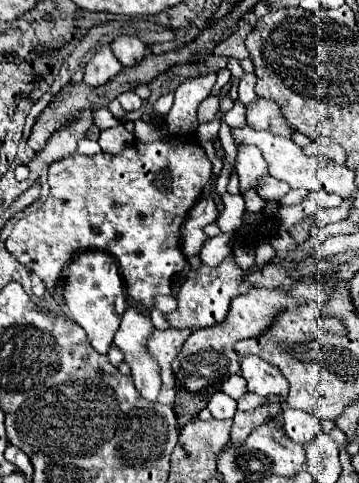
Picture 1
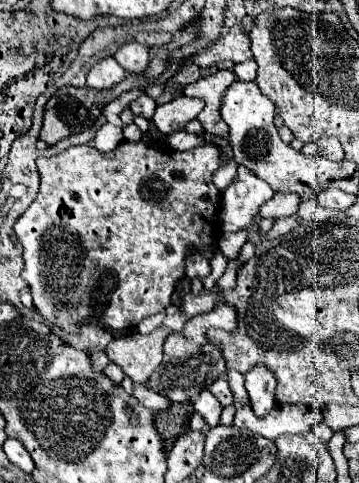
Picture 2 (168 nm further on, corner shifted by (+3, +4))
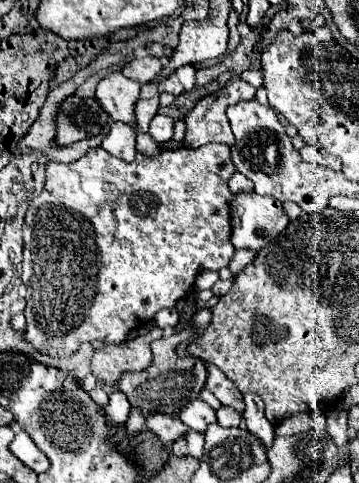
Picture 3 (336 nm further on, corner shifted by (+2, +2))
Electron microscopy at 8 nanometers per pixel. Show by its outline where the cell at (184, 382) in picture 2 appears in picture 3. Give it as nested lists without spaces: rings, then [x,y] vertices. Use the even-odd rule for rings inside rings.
[[[184,328],[168,338],[150,342],[150,350],[154,356],[152,364],[142,372],[124,372],[120,376],[116,388],[126,394],[132,408],[142,410],[144,418],[148,418],[150,412],[178,414],[190,400],[194,400],[194,396],[198,398],[198,394],[202,392],[204,382],[206,382],[206,364],[202,364],[198,358],[192,358],[192,356],[186,356],[182,360],[178,360],[178,356],[176,356],[176,346],[184,338],[188,338],[192,332],[194,332],[194,328]]]

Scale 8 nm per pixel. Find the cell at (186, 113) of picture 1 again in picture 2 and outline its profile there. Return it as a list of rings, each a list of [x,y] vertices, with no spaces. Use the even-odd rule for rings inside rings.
[[[177,96],[169,104],[159,106],[155,110],[155,114],[153,114],[151,120],[153,120],[153,124],[157,126],[159,132],[171,134],[171,132],[183,130],[189,120],[197,118],[197,114],[201,112],[201,108],[203,108],[203,102],[199,98]]]

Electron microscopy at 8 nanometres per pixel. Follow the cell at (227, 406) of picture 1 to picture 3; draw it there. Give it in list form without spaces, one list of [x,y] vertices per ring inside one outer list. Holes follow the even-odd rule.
[[[196,398],[196,400],[192,400],[192,402],[186,406],[186,412],[182,410],[180,420],[182,420],[188,428],[192,428],[192,430],[196,430],[196,432],[202,434],[210,424],[216,422],[216,412],[214,412],[204,400]]]

